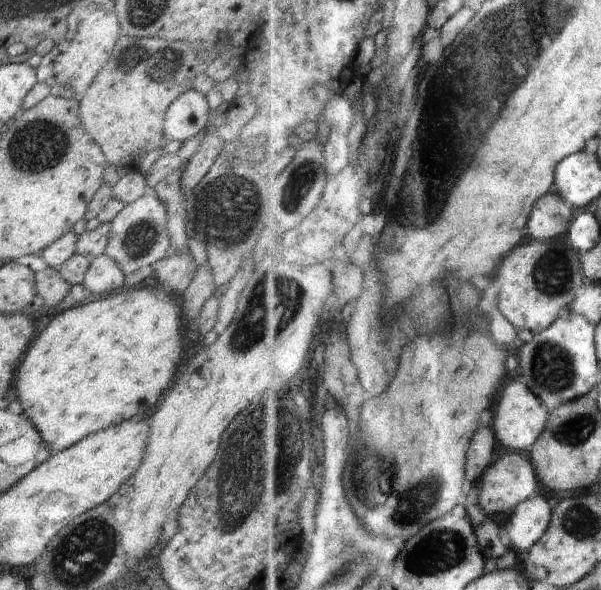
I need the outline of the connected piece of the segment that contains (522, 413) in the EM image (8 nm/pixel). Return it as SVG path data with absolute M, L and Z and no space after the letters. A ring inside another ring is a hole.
M512 380L500 400L498 416L496 416L496 434L501 443L501 448L514 448L514 450L528 450L536 444L536 440L542 436L542 432L548 426L548 406L544 406L543 399L536 396L526 384Z

